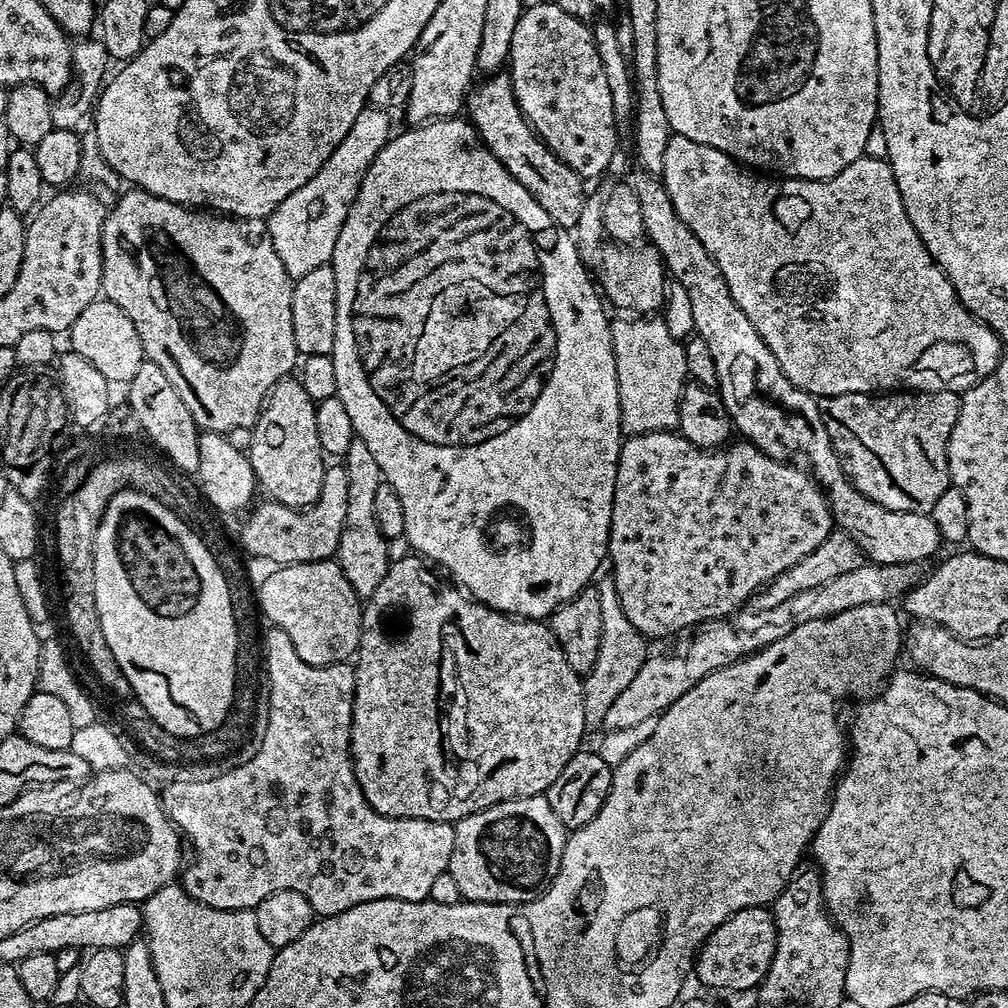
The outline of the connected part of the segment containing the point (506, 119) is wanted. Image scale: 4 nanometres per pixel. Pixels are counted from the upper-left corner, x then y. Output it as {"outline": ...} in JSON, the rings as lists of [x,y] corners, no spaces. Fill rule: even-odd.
{"outline":[[[507,75],[492,76],[485,84],[479,84],[466,97],[466,116],[480,137],[480,143],[485,144],[490,154],[502,162],[502,166],[515,180],[526,186],[534,202],[538,202],[538,206],[550,214],[557,226],[575,229],[578,214],[582,214],[586,199],[585,181],[577,172],[570,170],[566,162],[559,160],[537,136],[514,98],[512,81]]]}

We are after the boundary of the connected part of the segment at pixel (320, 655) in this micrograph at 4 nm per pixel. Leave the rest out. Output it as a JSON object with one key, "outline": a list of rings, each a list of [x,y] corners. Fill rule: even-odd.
{"outline":[[[335,559],[330,560],[311,560],[305,564],[286,564],[272,570],[272,573],[261,582],[260,588],[258,584],[258,608],[264,616],[269,620],[269,625],[275,626],[279,631],[286,634],[286,638],[290,638],[290,642],[294,642],[294,650],[298,650],[298,658],[302,658],[302,662],[313,664],[319,668],[325,668],[328,664],[343,664],[359,649],[360,646],[360,613],[362,611],[361,597],[350,586],[350,582],[346,582],[346,574],[342,574],[339,563]]]}

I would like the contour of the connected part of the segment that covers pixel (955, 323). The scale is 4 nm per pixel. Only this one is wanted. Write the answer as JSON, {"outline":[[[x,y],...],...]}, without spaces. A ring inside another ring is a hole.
{"outline":[[[673,134],[670,138],[670,146],[666,146],[666,166],[662,179],[674,202],[674,210],[682,218],[682,222],[690,226],[698,242],[706,246],[718,270],[722,270],[722,278],[726,278],[726,286],[730,286],[730,294],[734,302],[738,302],[742,314],[746,314],[746,318],[754,322],[754,330],[758,330],[766,346],[770,346],[786,378],[790,378],[790,382],[802,391],[809,392],[817,398],[855,392],[887,394],[900,389],[913,392],[962,394],[967,388],[973,388],[982,378],[990,375],[998,366],[1002,355],[1000,338],[991,332],[987,324],[970,315],[961,306],[954,286],[948,280],[948,275],[934,262],[922,238],[918,238],[918,230],[914,230],[906,214],[906,206],[902,202],[898,182],[887,160],[879,160],[865,154],[859,160],[850,162],[846,170],[842,170],[829,180],[769,178],[767,175],[757,174],[741,166],[732,157],[714,146],[706,146],[702,142],[694,142],[685,136]]]}

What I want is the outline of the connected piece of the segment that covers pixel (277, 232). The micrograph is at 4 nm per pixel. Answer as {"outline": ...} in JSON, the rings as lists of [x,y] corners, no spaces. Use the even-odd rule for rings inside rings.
{"outline":[[[365,106],[358,118],[354,118],[350,134],[342,138],[328,161],[320,167],[318,174],[314,174],[314,178],[310,178],[306,186],[294,190],[294,194],[290,194],[290,198],[283,200],[271,216],[267,217],[272,245],[278,258],[282,258],[282,266],[286,266],[289,276],[295,278],[310,274],[310,270],[318,270],[318,266],[331,261],[338,234],[346,222],[348,211],[356,201],[362,178],[393,135],[390,117],[392,116],[387,111]]]}

